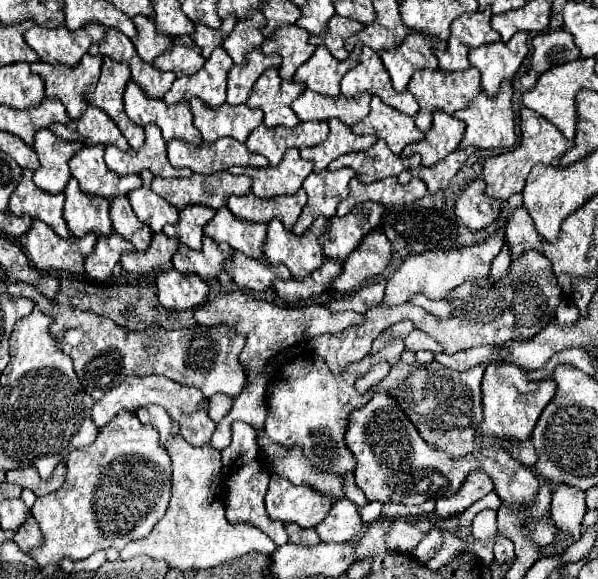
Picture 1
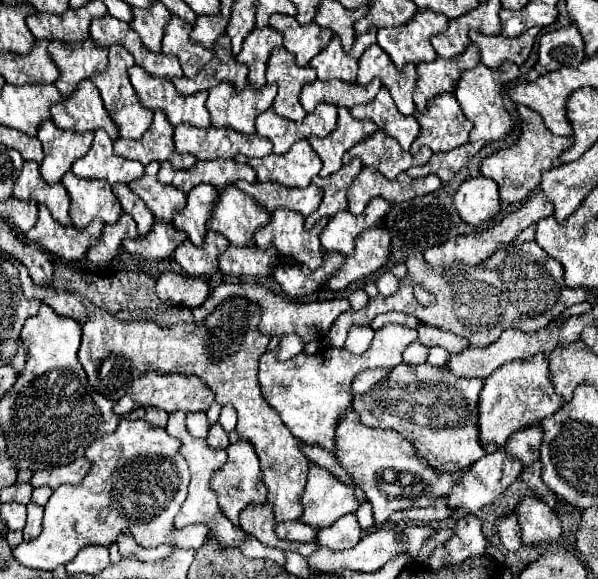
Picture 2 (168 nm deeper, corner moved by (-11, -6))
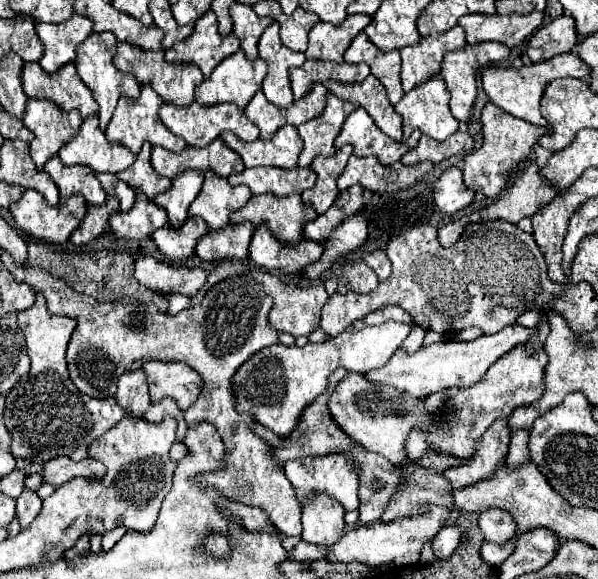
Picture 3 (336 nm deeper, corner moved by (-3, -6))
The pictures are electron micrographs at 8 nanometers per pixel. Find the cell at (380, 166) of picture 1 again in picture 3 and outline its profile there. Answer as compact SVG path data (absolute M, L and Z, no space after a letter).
M357 107L351 115L347 115L341 133L335 139L335 147L343 147L345 143L353 145L353 153L357 157L377 157L383 165L391 165L399 161L409 149L417 146L422 133L415 130L408 141L395 141L387 137L367 115L363 107Z

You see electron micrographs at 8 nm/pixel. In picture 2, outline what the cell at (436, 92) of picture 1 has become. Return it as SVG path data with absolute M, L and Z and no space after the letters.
M469 45L465 53L461 53L455 59L441 59L437 57L431 63L417 65L417 91L415 91L415 105L419 111L427 109L427 101L435 99L443 93L455 93L455 85L459 83L459 77L465 69L471 69L473 65L479 65L479 49L475 45Z

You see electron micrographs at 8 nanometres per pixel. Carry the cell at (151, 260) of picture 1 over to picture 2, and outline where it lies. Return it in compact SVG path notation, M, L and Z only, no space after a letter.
M155 221L149 237L143 239L139 235L137 239L125 239L123 247L139 259L161 261L161 259L169 259L185 239L187 239L185 233L177 231L171 223Z

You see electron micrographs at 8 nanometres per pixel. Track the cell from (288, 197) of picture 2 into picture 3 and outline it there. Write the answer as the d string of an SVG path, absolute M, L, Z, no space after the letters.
M259 167L245 169L243 173L233 173L227 179L231 185L247 185L253 195L275 193L277 197L285 197L291 193L303 193L305 189L311 189L315 185L315 171L311 167Z

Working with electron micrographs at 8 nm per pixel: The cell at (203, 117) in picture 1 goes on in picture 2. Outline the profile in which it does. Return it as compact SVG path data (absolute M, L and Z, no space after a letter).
M219 83L209 89L207 97L211 125L251 135L255 133L257 115L271 109L275 93L275 85L265 85L261 91L247 85L243 91L235 91L231 83Z

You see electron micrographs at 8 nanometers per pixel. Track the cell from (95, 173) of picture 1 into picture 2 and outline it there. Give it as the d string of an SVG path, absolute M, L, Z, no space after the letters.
M103 129L95 131L95 139L89 153L79 161L75 161L71 171L77 177L105 179L111 185L115 183L129 185L131 181L137 181L139 177L143 177L143 165L139 161L117 157L113 153L113 141Z

